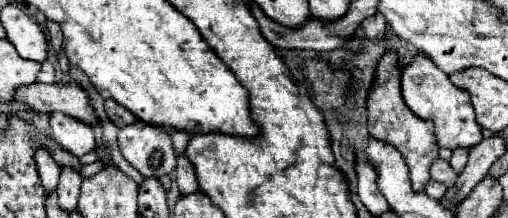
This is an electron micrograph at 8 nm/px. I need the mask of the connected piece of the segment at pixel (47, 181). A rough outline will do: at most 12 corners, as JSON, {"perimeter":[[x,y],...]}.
{"perimeter":[[45,150],[37,152],[46,193],[55,191],[61,168]]}

